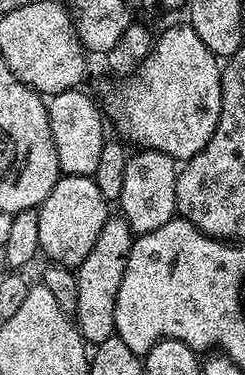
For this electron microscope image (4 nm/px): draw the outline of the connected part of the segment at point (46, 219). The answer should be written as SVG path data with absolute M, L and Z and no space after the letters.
M60 175L59 180L53 186L53 190L49 190L49 198L45 198L45 202L40 204L37 211L39 213L39 217L37 218L37 227L38 227L38 236L41 238L41 242L39 243L40 253L45 257L48 256L48 261L51 264L61 264L65 268L69 268L72 270L78 269L79 264L81 262L85 262L85 254L89 254L89 250L93 250L93 242L97 242L97 234L101 234L101 226L105 226L105 222L107 221L109 215L109 201L103 197L101 194L101 190L97 190L97 182L94 178L89 176L65 176Z

